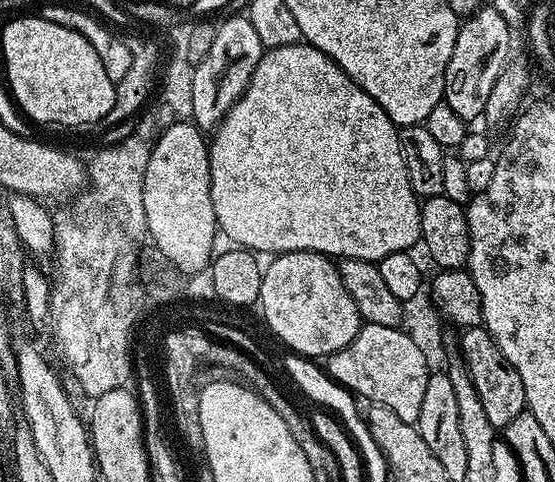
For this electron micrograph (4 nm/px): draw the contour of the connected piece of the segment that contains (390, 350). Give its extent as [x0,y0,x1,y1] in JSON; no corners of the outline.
[327,323,430,424]

